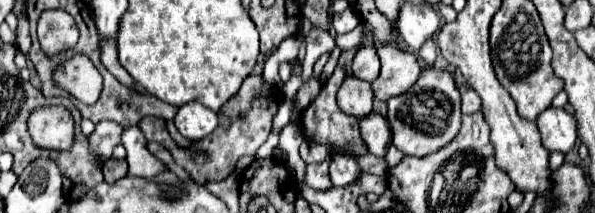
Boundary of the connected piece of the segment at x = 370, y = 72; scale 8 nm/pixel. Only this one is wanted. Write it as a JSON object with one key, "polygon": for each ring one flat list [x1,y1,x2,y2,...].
{"polygon":[[360,48,354,56,352,72,360,80,374,82,374,78,380,72,380,60,378,60,378,54,376,54,376,48]]}

